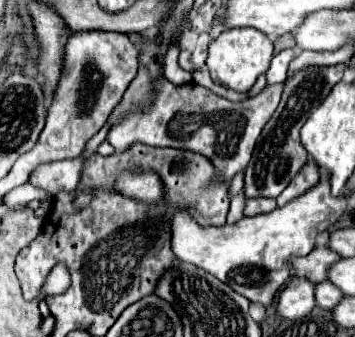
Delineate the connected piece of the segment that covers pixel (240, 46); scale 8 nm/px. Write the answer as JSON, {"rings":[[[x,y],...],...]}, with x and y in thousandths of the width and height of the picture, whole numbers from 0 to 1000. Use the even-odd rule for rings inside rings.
{"rings":[[[637,86],[620,98],[614,116],[592,128],[580,199],[592,211],[597,240],[659,270],[704,270],[727,223],[755,211],[761,175],[766,175],[766,122],[744,98],[721,86]]]}

